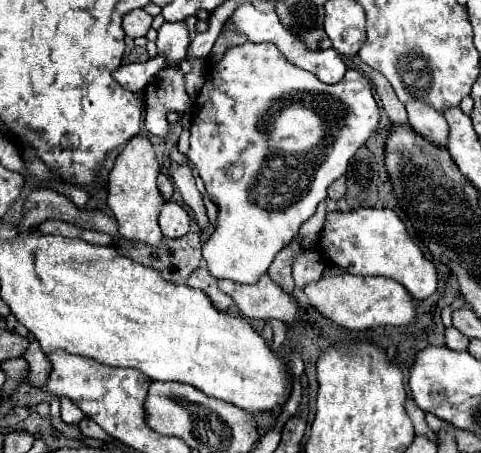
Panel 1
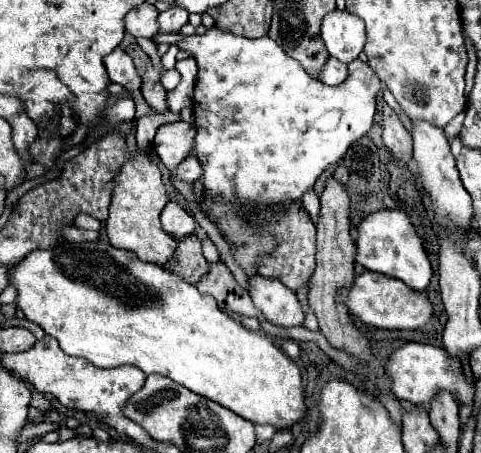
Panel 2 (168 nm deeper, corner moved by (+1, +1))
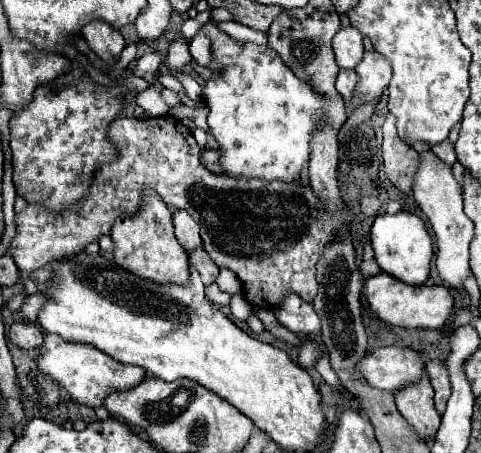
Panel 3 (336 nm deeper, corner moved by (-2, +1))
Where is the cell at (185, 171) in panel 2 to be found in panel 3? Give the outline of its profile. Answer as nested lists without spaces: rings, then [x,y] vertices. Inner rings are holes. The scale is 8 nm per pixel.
[[[203,150],[203,154],[201,154],[201,164],[203,164],[203,166],[207,166],[207,170],[209,170],[209,172],[219,174],[221,170],[219,170],[217,158],[219,158],[219,152],[217,152],[217,150]]]

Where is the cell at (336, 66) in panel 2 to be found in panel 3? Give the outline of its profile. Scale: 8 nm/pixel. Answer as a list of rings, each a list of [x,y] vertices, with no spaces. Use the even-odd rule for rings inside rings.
[[[339,70],[335,86],[337,86],[337,92],[339,92],[343,98],[351,100],[351,94],[353,94],[353,90],[355,90],[355,84],[357,84],[357,74],[355,74],[355,70]]]

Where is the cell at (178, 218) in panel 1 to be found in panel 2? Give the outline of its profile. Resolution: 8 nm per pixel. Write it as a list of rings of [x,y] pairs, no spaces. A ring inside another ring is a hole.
[[[168,202],[162,210],[162,228],[168,230],[168,234],[174,240],[182,240],[196,230],[196,220],[190,210],[180,206],[178,202]]]

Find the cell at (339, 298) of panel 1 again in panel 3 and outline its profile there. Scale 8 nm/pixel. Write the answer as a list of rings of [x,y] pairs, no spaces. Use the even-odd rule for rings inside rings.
[[[381,272],[365,280],[363,296],[369,302],[373,314],[377,314],[383,322],[399,328],[441,328],[453,312],[453,296],[445,286],[409,286],[401,280]]]

